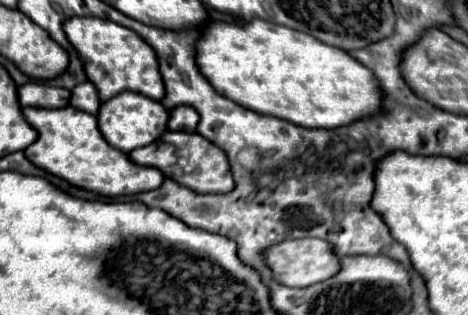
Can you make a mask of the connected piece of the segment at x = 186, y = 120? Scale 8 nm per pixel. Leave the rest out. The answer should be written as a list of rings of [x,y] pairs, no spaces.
[[[175,107],[169,111],[169,131],[195,131],[197,111],[193,107]]]

